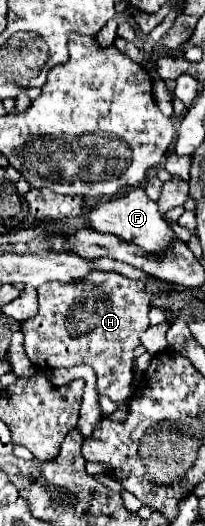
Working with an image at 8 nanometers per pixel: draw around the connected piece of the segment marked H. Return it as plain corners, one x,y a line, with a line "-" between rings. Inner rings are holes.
91,272
91,276
87,276
87,280
81,280
79,284
43,284
39,286
37,290
37,296
39,296
39,310
33,318
29,320
23,320
21,322
21,332
25,336
25,354
27,358
39,366
39,368
71,368
71,366
77,366
77,364
89,364
93,370
95,370
95,376
97,376
97,390
99,394
103,396
109,396
113,402
123,402
131,396
131,380
133,380
133,350
139,346
139,334
149,326
149,308
151,308
151,298
147,294
147,286
145,282
141,280
131,280
127,276
121,276
117,272

